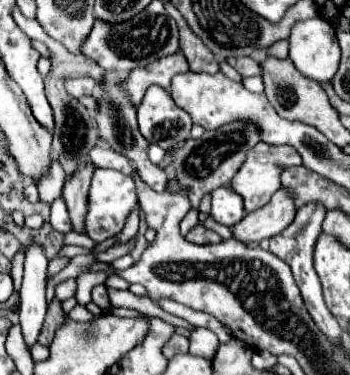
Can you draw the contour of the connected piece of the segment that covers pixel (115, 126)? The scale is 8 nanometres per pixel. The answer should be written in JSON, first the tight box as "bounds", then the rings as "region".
{"bounds":[98,77,168,191],"region":[[[104,77],[102,83],[102,95],[100,95],[100,113],[98,113],[98,129],[100,129],[100,137],[102,141],[108,143],[108,147],[112,147],[114,151],[126,155],[134,165],[138,175],[156,191],[164,191],[168,189],[168,175],[164,169],[160,169],[158,165],[154,165],[148,159],[148,141],[142,137],[140,129],[138,129],[138,121],[136,121],[136,109],[132,109],[132,105],[128,105],[128,101],[124,101],[124,93],[120,93],[120,89],[116,89],[116,81]]]}

